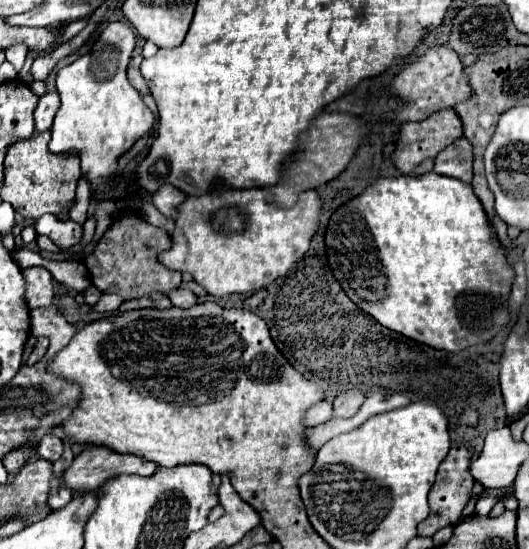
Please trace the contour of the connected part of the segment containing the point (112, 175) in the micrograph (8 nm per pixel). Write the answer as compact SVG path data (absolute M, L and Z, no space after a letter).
M111 22L95 42L91 54L61 68L57 74L61 108L51 126L49 150L55 154L77 154L81 160L81 176L89 182L95 196L111 190L117 178L119 158L129 152L139 138L149 134L155 122L153 112L125 76L133 48L133 28L123 22Z

